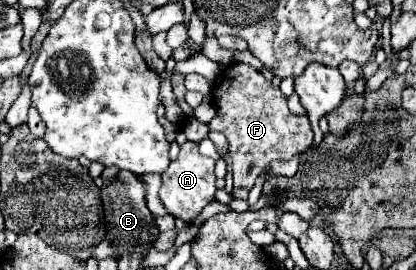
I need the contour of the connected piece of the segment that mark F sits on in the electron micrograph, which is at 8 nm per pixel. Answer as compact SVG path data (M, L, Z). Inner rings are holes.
M245 63L229 65L221 75L221 83L219 77L215 83L215 103L219 113L209 123L209 129L225 133L229 141L235 187L245 187L249 191L273 159L289 159L303 153L303 149L313 143L309 119L305 115L293 115L287 109L287 97L253 67Z

